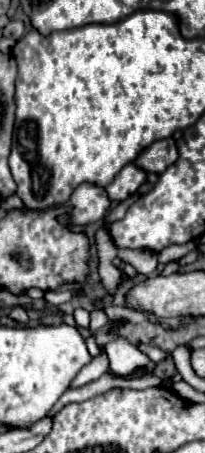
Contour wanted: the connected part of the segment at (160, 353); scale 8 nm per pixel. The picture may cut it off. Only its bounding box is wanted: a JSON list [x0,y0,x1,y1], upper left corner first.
[138,344,167,363]

